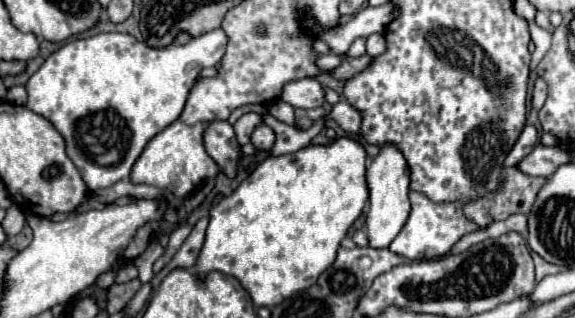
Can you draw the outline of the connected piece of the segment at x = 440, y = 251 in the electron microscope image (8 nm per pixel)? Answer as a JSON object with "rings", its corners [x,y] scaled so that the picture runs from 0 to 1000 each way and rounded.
{"rings":[[[711,604],[711,629],[715,629],[715,673],[708,686],[708,704],[701,711],[701,723],[690,736],[690,748],[680,761],[677,786],[711,811],[711,818],[753,818],[760,805],[774,805],[784,792],[784,780],[791,774],[791,761],[798,761],[809,736],[826,730],[826,723],[840,723],[837,711],[830,711],[826,698],[819,698],[809,673],[805,673],[805,635],[750,635],[739,610],[729,604]]]}

